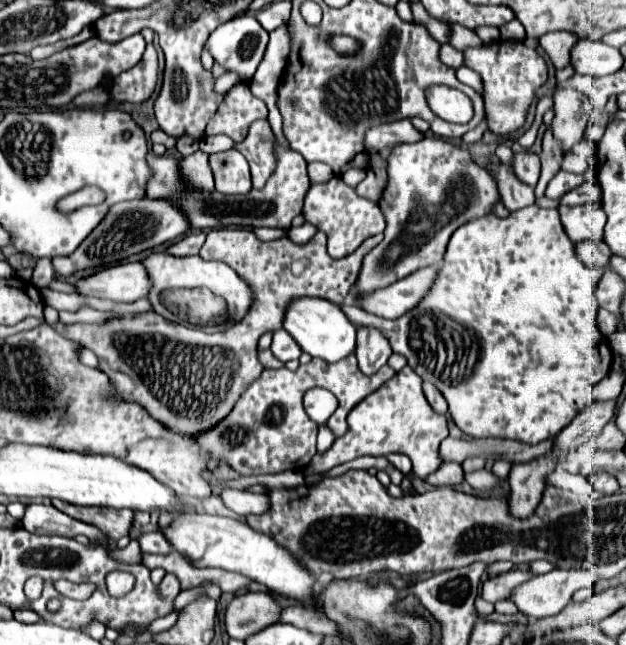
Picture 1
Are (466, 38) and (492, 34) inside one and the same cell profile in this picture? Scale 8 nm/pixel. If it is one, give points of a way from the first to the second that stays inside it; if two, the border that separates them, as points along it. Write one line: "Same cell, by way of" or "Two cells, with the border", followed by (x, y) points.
Two cells, with the border (474, 29), (476, 34), (487, 45)

